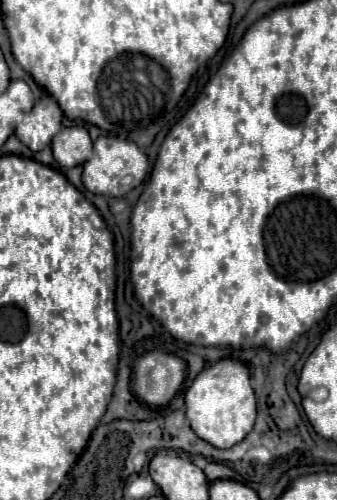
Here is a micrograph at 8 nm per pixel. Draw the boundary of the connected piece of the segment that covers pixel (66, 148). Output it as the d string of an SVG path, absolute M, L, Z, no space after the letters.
M64 127L52 139L52 153L58 165L70 169L92 157L92 139L84 127Z

